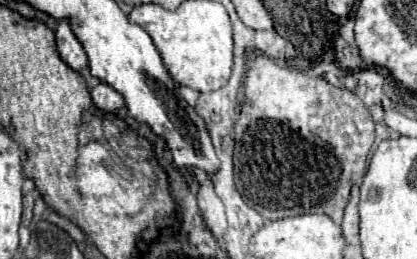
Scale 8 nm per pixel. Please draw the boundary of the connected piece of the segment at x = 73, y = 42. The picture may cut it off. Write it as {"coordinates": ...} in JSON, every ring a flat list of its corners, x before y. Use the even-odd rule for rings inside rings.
{"coordinates":[[67,20,59,22,59,26,55,30,55,36,57,36,57,54,59,54,59,58,67,66,71,66,73,70,85,68,87,66,87,54,85,54,83,46,79,44,79,40,75,38,75,34,71,32]]}

